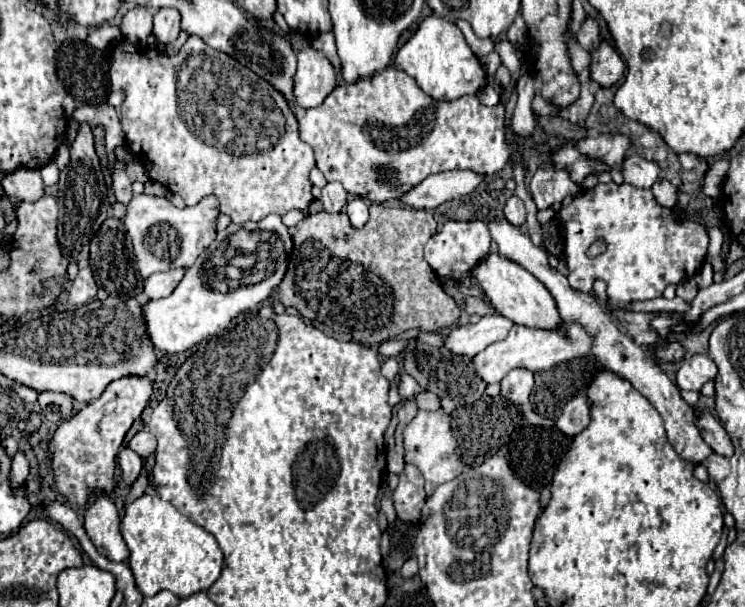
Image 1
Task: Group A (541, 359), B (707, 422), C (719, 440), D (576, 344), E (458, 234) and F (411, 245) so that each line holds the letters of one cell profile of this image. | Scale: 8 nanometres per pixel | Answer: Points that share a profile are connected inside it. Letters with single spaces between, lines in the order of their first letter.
A D
B C
E
F

